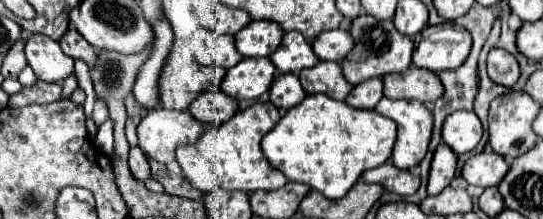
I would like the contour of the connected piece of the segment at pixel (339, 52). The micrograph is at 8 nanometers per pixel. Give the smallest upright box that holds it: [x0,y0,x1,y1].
[312,29,354,61]

